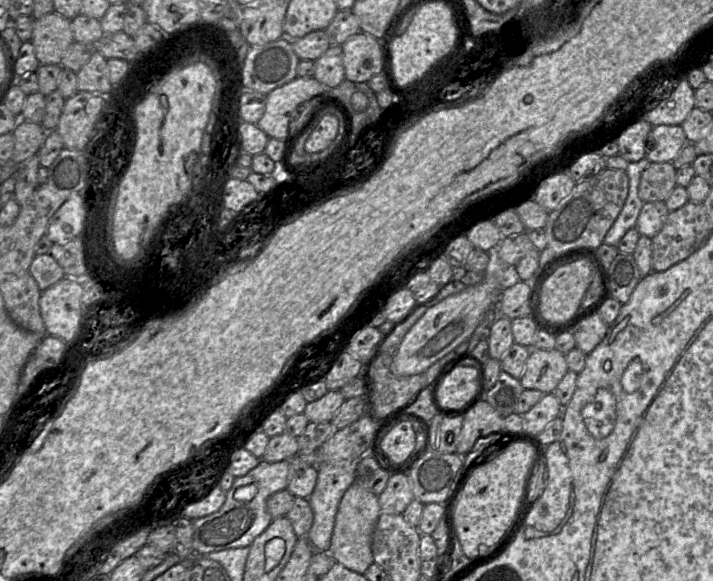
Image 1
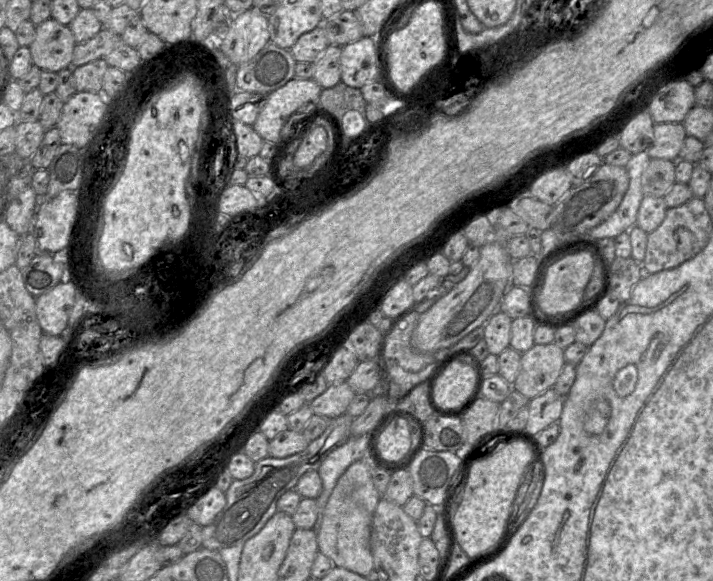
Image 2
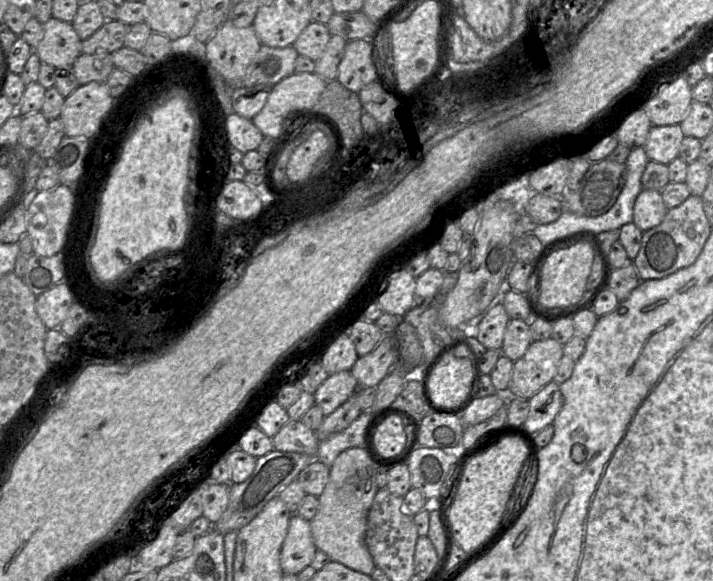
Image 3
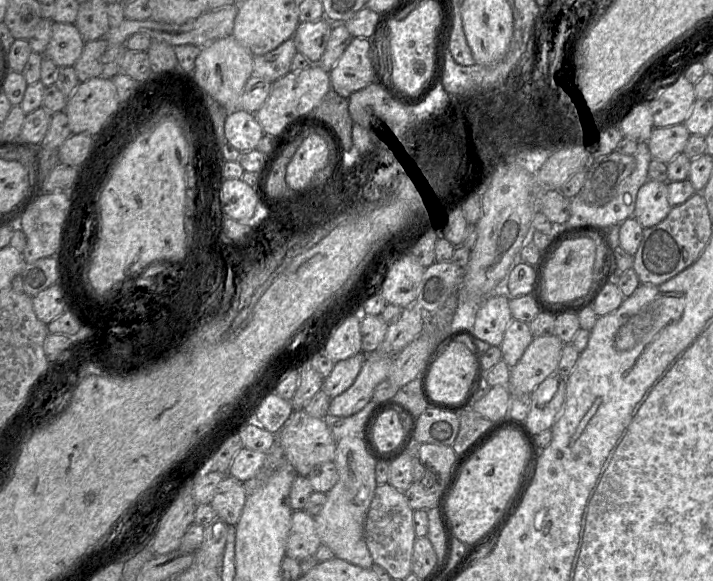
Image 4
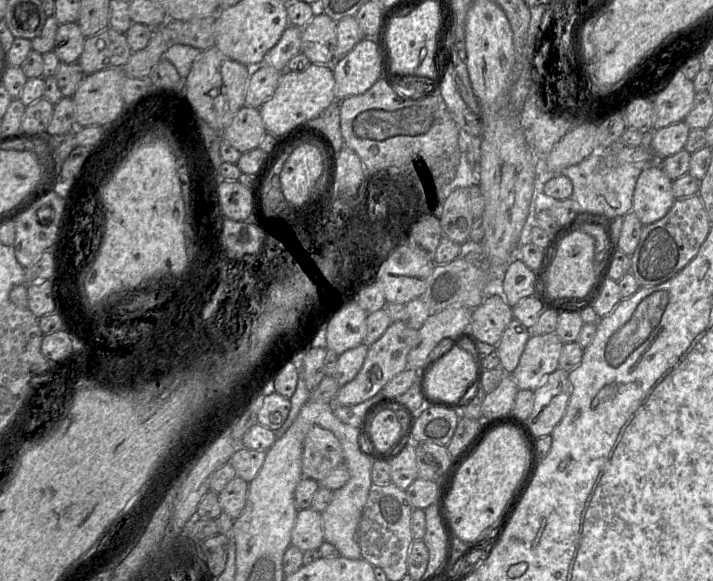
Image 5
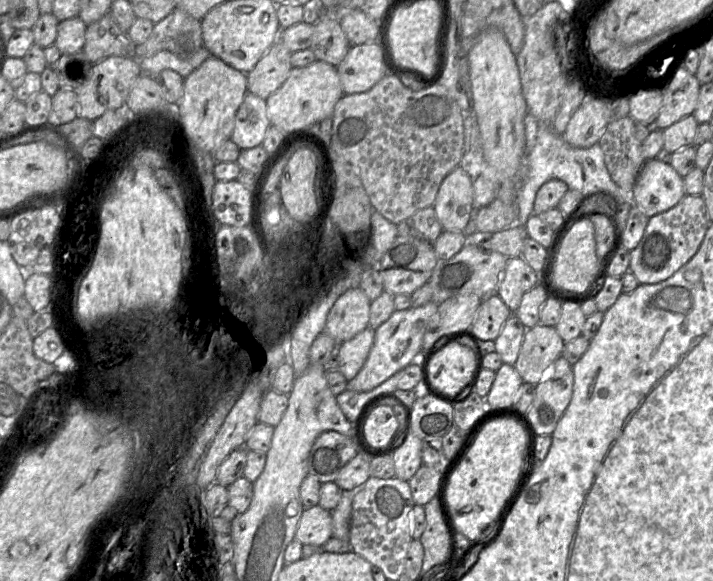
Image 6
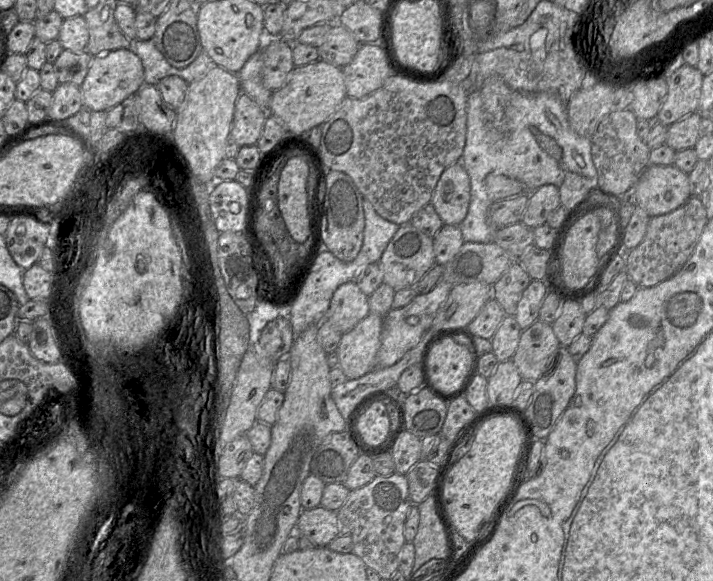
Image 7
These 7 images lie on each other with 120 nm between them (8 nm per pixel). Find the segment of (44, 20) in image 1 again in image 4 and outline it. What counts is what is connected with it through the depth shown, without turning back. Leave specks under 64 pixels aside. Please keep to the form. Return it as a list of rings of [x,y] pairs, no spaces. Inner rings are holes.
[[[53,22],[52,35],[43,56],[59,68],[74,66],[85,43],[75,24]]]

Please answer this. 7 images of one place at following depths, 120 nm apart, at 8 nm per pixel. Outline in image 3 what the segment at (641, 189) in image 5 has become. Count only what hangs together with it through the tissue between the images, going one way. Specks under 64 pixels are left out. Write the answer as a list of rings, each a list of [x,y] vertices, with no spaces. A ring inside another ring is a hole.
[[[642,189],[633,210],[633,223],[642,231],[658,226],[667,213],[661,191]]]

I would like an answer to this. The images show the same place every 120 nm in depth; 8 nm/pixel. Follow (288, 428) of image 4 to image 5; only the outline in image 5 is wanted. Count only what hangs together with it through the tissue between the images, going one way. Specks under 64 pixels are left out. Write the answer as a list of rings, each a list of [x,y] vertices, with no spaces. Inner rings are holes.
[[[313,426],[304,440],[303,477],[322,481],[343,461],[343,449],[337,437],[321,426]]]

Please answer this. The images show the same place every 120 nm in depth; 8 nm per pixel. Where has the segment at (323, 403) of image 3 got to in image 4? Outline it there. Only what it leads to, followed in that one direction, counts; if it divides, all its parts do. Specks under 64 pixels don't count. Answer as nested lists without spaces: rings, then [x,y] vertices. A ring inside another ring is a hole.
[[[360,352],[334,364],[329,376],[323,380],[321,388],[330,400],[343,393],[353,384],[366,359],[366,355]]]

